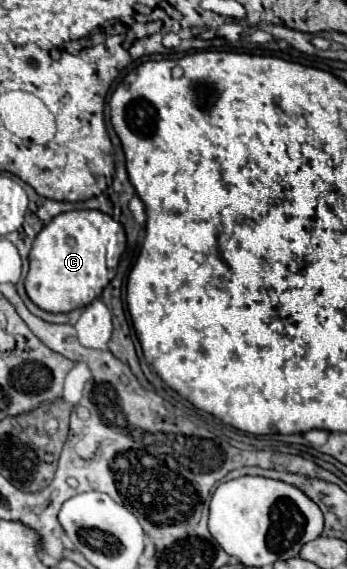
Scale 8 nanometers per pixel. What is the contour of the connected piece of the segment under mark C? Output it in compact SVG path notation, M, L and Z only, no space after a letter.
M71 210L55 216L35 238L29 252L25 290L33 304L51 314L87 306L113 280L127 248L121 223L99 210Z

